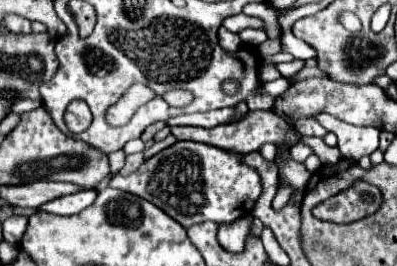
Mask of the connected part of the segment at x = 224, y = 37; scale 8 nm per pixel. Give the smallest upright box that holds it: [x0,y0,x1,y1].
[219,26,241,52]

